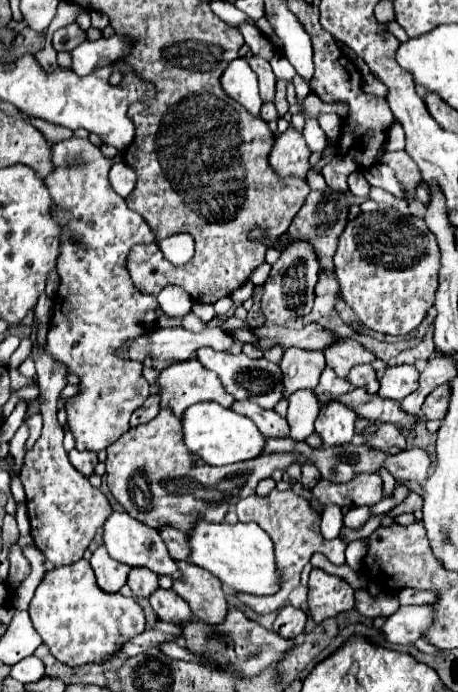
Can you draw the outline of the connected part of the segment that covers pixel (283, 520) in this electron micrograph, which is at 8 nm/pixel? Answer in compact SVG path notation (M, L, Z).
M272 491L268 497L258 497L258 495L250 495L246 499L240 499L236 505L236 513L238 513L238 521L256 521L274 541L274 555L276 555L276 571L280 573L280 589L274 595L246 595L246 593L236 593L236 597L250 607L252 611L256 611L258 615L266 615L272 611L278 611L280 607L284 607L288 603L288 595L292 589L296 589L300 585L300 573L302 567L310 561L310 557L314 553L322 553L326 555L334 565L344 565L344 549L346 549L346 541L338 539L324 539L320 533L320 513L312 507L312 503L296 493L288 491Z

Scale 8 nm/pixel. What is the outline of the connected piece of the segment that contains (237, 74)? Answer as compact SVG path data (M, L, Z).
M238 57L230 61L226 71L220 77L220 85L228 97L244 105L254 117L260 117L262 99L258 95L258 79L256 79L256 73L246 63L246 59Z

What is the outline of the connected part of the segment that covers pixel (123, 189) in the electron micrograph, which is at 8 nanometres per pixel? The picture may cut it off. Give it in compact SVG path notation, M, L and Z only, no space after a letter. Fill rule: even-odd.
M114 163L110 169L110 185L120 197L128 197L136 185L136 173L126 163Z

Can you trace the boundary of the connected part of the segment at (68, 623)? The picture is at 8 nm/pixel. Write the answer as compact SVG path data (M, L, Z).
M86 559L48 571L36 589L28 611L42 643L58 661L70 667L88 661L100 663L116 653L122 643L144 631L144 613L136 599L120 593L104 593L96 585L96 577Z

